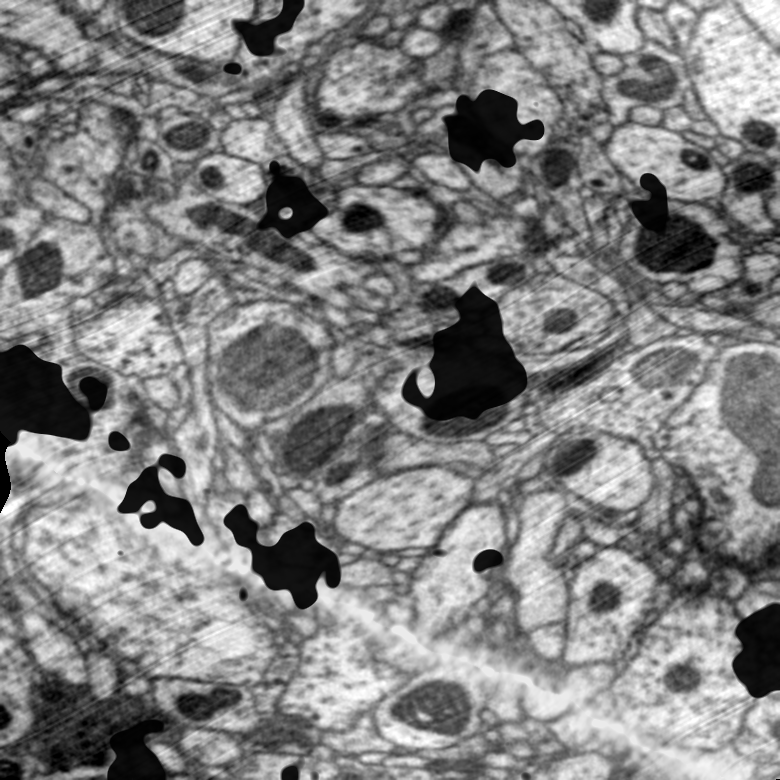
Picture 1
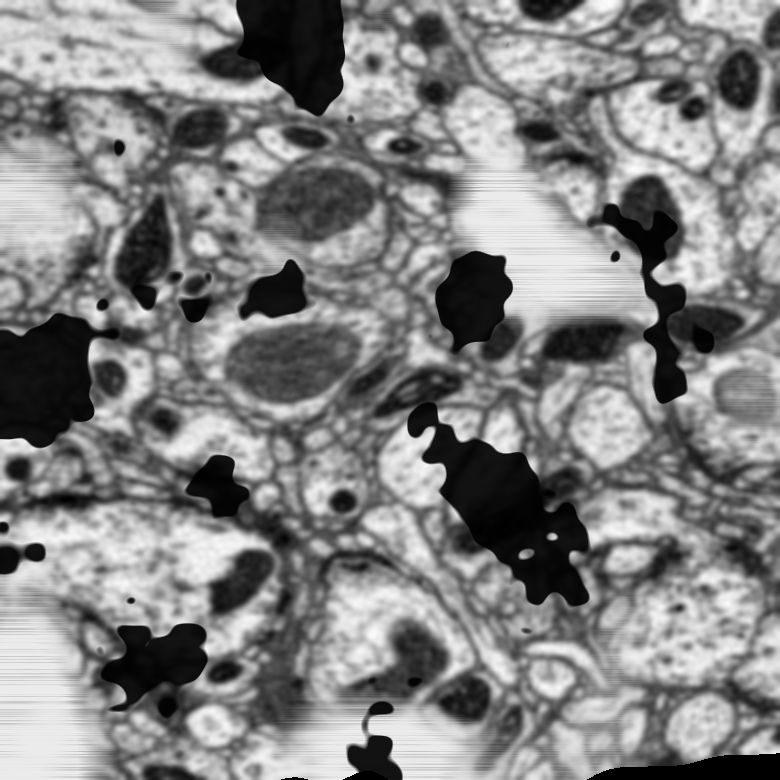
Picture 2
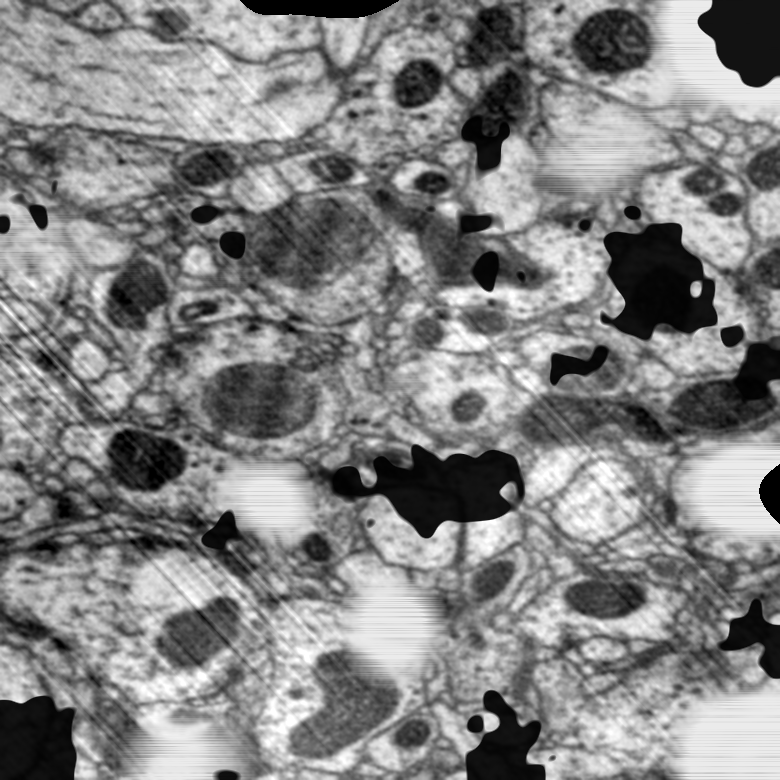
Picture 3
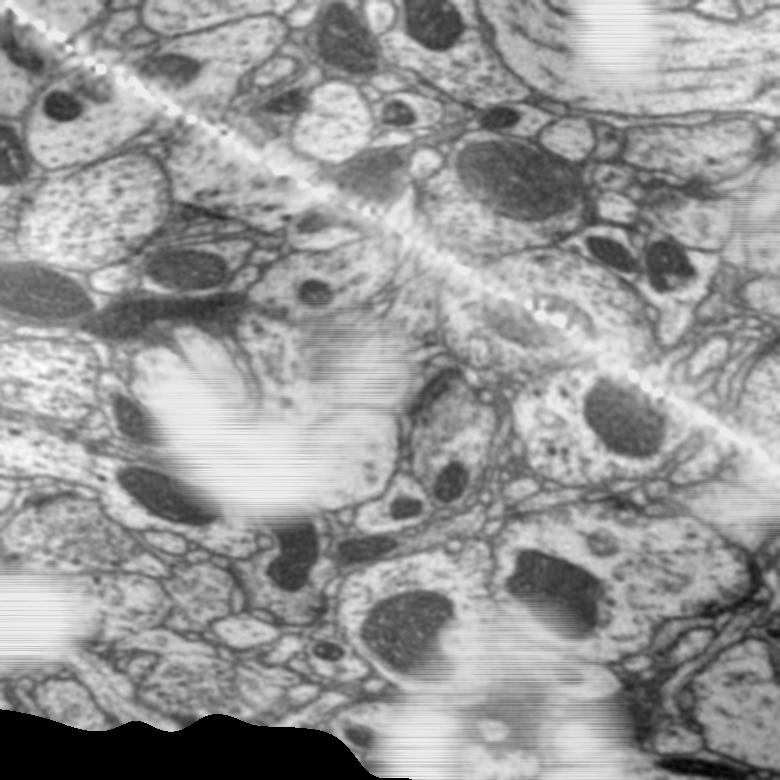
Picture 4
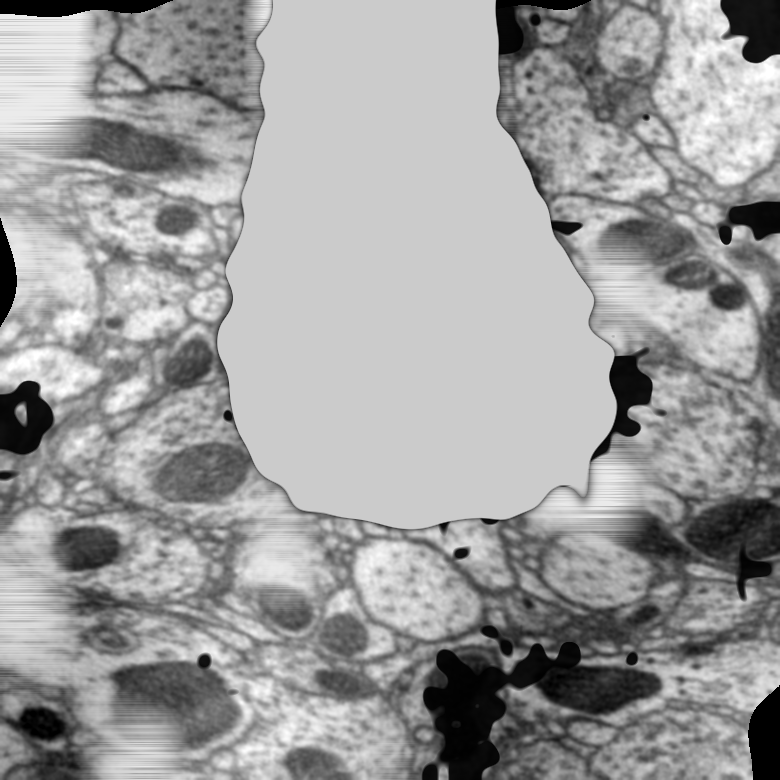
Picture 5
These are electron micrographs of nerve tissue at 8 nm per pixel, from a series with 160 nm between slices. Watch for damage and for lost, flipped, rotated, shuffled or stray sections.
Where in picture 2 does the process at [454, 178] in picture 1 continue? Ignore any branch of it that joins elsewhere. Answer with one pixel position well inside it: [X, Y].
[440, 164]

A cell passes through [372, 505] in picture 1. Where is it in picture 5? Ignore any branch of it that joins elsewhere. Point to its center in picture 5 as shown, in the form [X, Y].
[420, 590]

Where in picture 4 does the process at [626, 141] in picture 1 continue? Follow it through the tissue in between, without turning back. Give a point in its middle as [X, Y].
[81, 119]

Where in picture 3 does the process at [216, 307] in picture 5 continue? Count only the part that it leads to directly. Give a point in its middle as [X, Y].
[197, 261]

